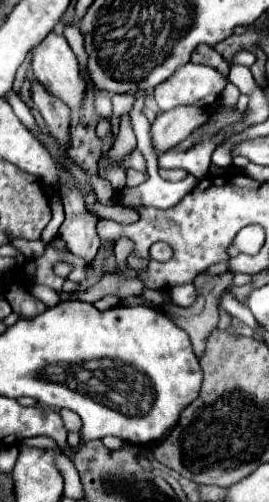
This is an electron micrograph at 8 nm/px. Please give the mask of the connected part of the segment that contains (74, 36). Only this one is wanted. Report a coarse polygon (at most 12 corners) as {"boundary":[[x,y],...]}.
{"boundary":[[64,26],[72,52],[80,68],[88,74],[88,54],[84,50],[84,38],[76,26]]}

